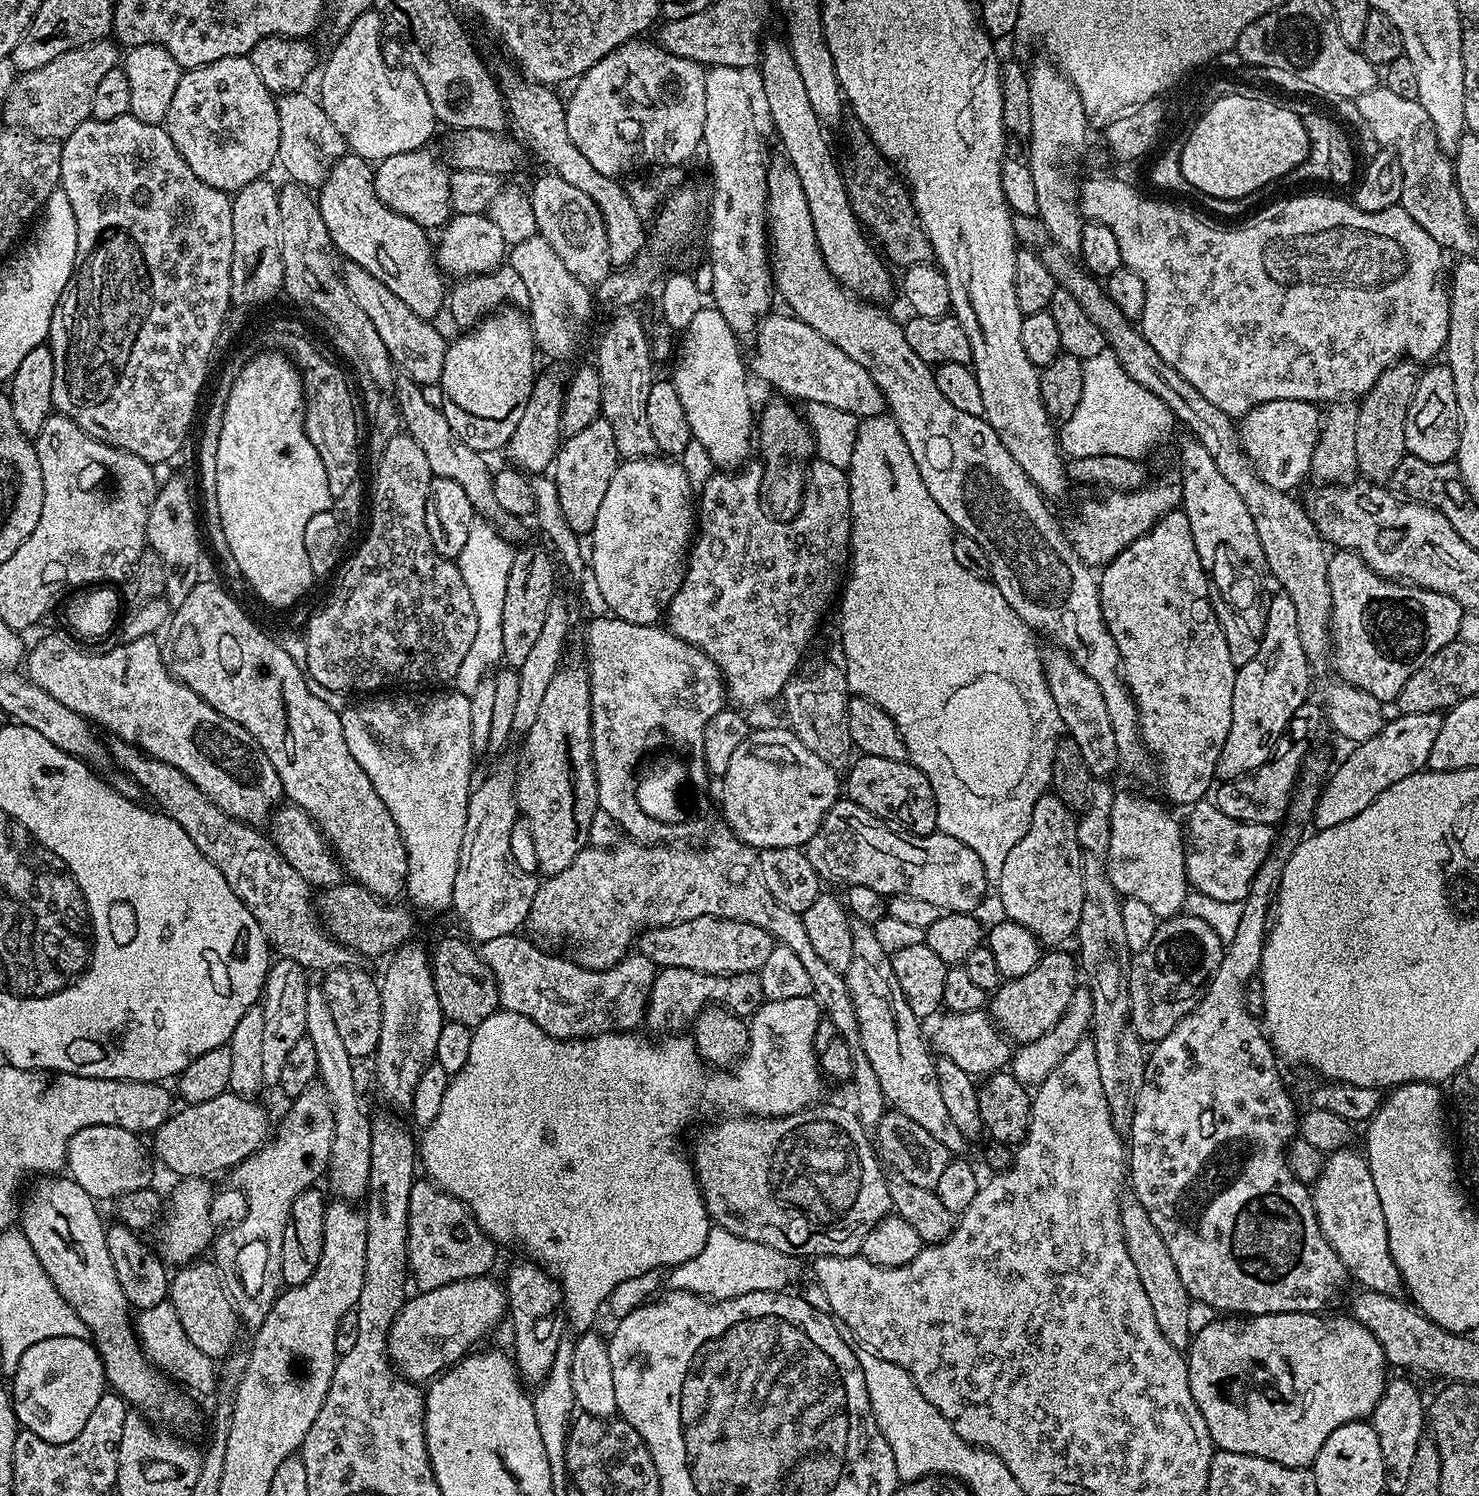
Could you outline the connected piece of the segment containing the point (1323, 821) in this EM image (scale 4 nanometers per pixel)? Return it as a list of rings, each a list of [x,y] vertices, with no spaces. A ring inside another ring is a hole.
[[[1438,712],[1430,714],[1402,714],[1398,718],[1387,721],[1374,738],[1355,745],[1352,753],[1331,769],[1326,783],[1320,790],[1316,809],[1312,812],[1311,823],[1317,829],[1338,826],[1342,822],[1350,822],[1382,790],[1390,790],[1394,782],[1402,782],[1402,778],[1410,778],[1410,774],[1422,772],[1428,768],[1430,750],[1438,738],[1438,730],[1442,730],[1443,715]]]

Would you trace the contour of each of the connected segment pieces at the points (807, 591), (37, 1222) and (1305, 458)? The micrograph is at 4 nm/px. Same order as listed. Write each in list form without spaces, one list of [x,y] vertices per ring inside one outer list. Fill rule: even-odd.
[[[816,458],[809,463],[806,469],[806,483],[804,485],[804,501],[798,510],[798,514],[792,520],[777,520],[773,518],[768,509],[764,507],[761,497],[758,495],[758,472],[749,466],[741,467],[736,471],[716,470],[713,476],[704,484],[704,489],[698,492],[698,531],[694,536],[694,543],[690,548],[688,567],[684,574],[684,581],[674,594],[674,598],[668,604],[666,613],[666,627],[669,632],[674,633],[678,638],[690,642],[698,650],[705,654],[720,668],[720,675],[724,677],[724,687],[729,701],[732,700],[737,709],[756,708],[767,700],[772,700],[781,695],[786,682],[797,675],[800,659],[828,608],[828,603],[833,600],[838,592],[838,580],[836,575],[840,567],[847,565],[850,560],[850,545],[852,543],[852,499],[850,498],[850,486],[848,485],[848,474],[845,469],[838,466],[830,466],[830,462]]]
[[[40,1178],[35,1181],[36,1185],[28,1192],[28,1197],[23,1197],[22,1203],[18,1208],[18,1228],[19,1231],[24,1233],[26,1239],[30,1242],[30,1246],[34,1250],[34,1254],[38,1254],[38,1262],[42,1262],[42,1270],[46,1270],[46,1274],[50,1278],[50,1282],[54,1282],[54,1286],[66,1303],[72,1307],[78,1314],[78,1318],[82,1318],[82,1322],[88,1327],[91,1339],[94,1341],[96,1346],[96,1352],[100,1356],[100,1361],[104,1367],[104,1379],[107,1387],[111,1391],[116,1392],[125,1402],[127,1402],[135,1411],[145,1415],[149,1420],[155,1422],[160,1426],[167,1426],[172,1430],[180,1430],[176,1428],[184,1428],[192,1419],[196,1416],[196,1408],[188,1400],[183,1400],[174,1389],[171,1388],[169,1377],[165,1375],[159,1367],[153,1366],[148,1357],[144,1355],[144,1349],[140,1342],[140,1337],[134,1327],[134,1316],[130,1311],[130,1305],[126,1294],[122,1294],[122,1282],[118,1282],[118,1273],[114,1271],[114,1261],[110,1259],[110,1246],[106,1246],[106,1238],[108,1237],[108,1228],[104,1220],[100,1217],[100,1212],[97,1201],[92,1199],[90,1194],[82,1190],[81,1186],[75,1180],[71,1178],[64,1178],[64,1180],[56,1180],[60,1178]]]
[[[1275,400],[1254,406],[1239,417],[1240,445],[1248,453],[1256,472],[1274,490],[1291,493],[1312,470],[1312,455],[1320,441],[1322,412],[1315,403],[1306,400]]]

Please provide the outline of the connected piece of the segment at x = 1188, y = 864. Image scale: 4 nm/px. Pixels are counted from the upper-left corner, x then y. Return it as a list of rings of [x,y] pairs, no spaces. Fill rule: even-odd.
[[[1215,803],[1191,805],[1186,824],[1184,866],[1189,885],[1197,893],[1208,895],[1220,903],[1241,903],[1248,896],[1254,874],[1266,862],[1274,843],[1274,828],[1270,824],[1251,824],[1226,818]]]

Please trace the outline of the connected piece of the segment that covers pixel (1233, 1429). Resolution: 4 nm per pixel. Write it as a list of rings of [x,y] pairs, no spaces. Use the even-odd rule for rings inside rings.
[[[1232,1314],[1212,1320],[1206,1330],[1193,1335],[1186,1349],[1190,1394],[1194,1394],[1194,1402],[1202,1410],[1202,1418],[1206,1418],[1206,1430],[1210,1430],[1210,1438],[1219,1451],[1266,1458],[1291,1468],[1308,1468],[1318,1450],[1322,1450],[1322,1442],[1338,1426],[1371,1417],[1386,1383],[1382,1346],[1351,1315],[1324,1315],[1328,1314]]]

